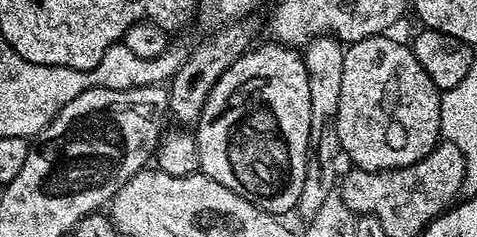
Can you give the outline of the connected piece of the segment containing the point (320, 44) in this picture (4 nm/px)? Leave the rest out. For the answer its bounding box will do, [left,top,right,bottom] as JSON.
[298,35,345,221]

